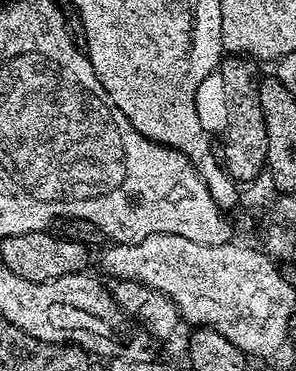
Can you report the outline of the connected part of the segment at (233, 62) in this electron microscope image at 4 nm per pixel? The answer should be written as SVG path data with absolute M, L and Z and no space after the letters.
M224 56L220 59L218 79L224 85L224 102L228 105L228 131L224 134L222 165L233 182L245 184L265 173L268 165L266 116L262 116L260 79L262 71L255 61L244 56Z

